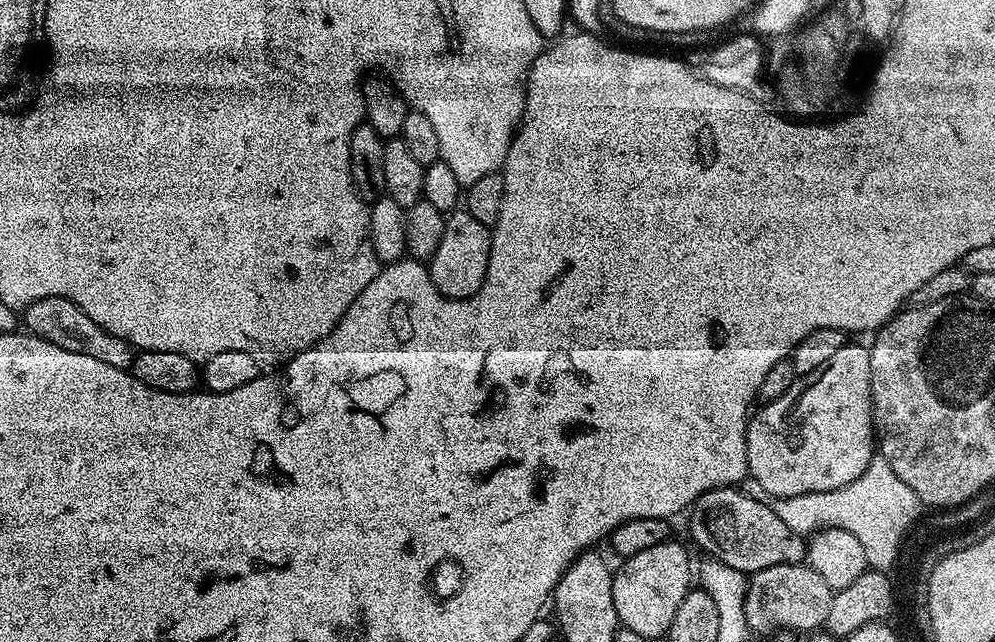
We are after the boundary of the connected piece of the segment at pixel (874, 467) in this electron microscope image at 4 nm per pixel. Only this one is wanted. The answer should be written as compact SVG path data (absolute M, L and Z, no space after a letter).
M874 458L870 466L854 482L829 492L807 492L794 498L773 499L772 510L780 520L786 522L800 536L809 537L825 528L841 528L850 531L856 528L856 522L844 514L908 514L910 490L900 490L900 479L883 458Z

